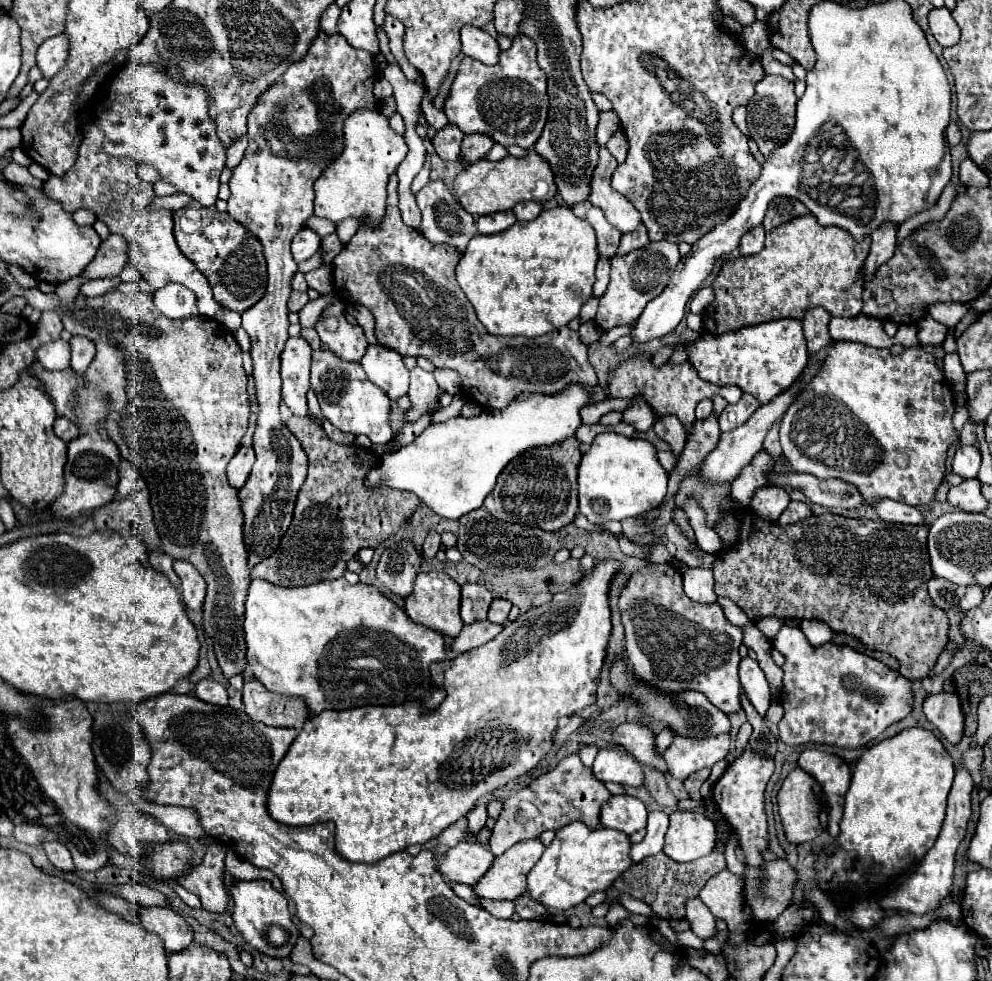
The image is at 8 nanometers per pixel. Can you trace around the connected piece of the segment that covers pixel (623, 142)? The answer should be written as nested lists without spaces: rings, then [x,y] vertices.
[[[616,131],[616,135],[612,135],[610,143],[606,145],[608,151],[612,153],[612,157],[618,161],[618,163],[624,163],[626,159],[626,153],[628,153],[628,139],[622,131]]]

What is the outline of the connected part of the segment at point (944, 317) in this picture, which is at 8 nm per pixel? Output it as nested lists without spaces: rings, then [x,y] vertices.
[[[936,303],[934,307],[928,309],[928,313],[948,329],[952,329],[966,315],[966,311],[968,305],[964,303]]]

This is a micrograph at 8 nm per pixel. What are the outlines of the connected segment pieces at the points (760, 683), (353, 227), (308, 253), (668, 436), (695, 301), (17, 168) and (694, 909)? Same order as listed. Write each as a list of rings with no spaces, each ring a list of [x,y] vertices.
[[[744,657],[740,661],[738,671],[740,671],[740,683],[742,683],[746,697],[756,707],[756,711],[764,717],[766,709],[770,705],[770,691],[768,691],[768,681],[766,681],[764,671],[760,669],[758,661],[754,661],[750,657]]]
[[[344,219],[338,223],[336,227],[336,233],[340,235],[340,239],[344,241],[344,245],[352,239],[352,235],[358,231],[358,221],[356,219]]]
[[[304,227],[304,231],[300,231],[292,239],[292,257],[296,263],[308,261],[318,249],[320,249],[320,235],[310,227]]]
[[[666,415],[666,417],[660,417],[654,427],[652,427],[674,451],[676,463],[678,462],[678,455],[684,447],[684,441],[686,441],[686,431],[682,427],[682,423],[674,417],[674,415]]]
[[[706,285],[706,287],[702,287],[702,289],[698,289],[696,293],[694,293],[694,297],[692,297],[692,305],[690,305],[690,309],[692,309],[692,313],[702,313],[704,311],[704,307],[710,303],[714,299],[714,291],[712,291],[712,287],[710,285]]]
[[[14,161],[10,162],[3,169],[3,175],[9,183],[14,183],[17,185],[28,185],[36,188],[39,188],[43,185],[40,180],[34,178],[30,174],[27,167],[23,167]]]
[[[698,897],[688,899],[688,903],[686,903],[686,921],[690,923],[692,931],[702,939],[708,939],[716,931],[714,915],[708,911],[708,907],[704,907],[704,903]]]

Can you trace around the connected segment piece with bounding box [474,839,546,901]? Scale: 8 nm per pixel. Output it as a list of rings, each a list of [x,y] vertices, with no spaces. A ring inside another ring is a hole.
[[[540,839],[520,841],[496,857],[490,871],[474,885],[474,893],[486,899],[514,901],[526,893],[528,871],[540,861],[546,845]]]

